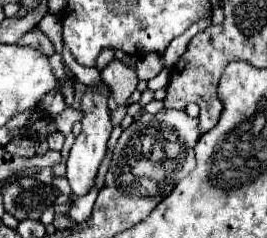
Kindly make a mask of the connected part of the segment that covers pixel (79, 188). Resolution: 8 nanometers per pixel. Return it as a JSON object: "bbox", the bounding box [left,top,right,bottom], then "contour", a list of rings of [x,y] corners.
{"bbox":[66,85,112,207],"contour":[[[94,85],[86,89],[84,97],[82,97],[82,111],[84,111],[84,119],[82,119],[82,133],[76,137],[68,161],[66,161],[66,177],[70,181],[72,187],[72,195],[70,195],[70,207],[74,205],[74,201],[82,195],[86,195],[92,187],[94,187],[94,179],[98,173],[98,167],[106,155],[106,143],[112,131],[112,123],[110,123],[110,111],[106,107],[106,99],[108,99],[110,91],[108,87],[104,87],[102,93],[94,91]]]}

